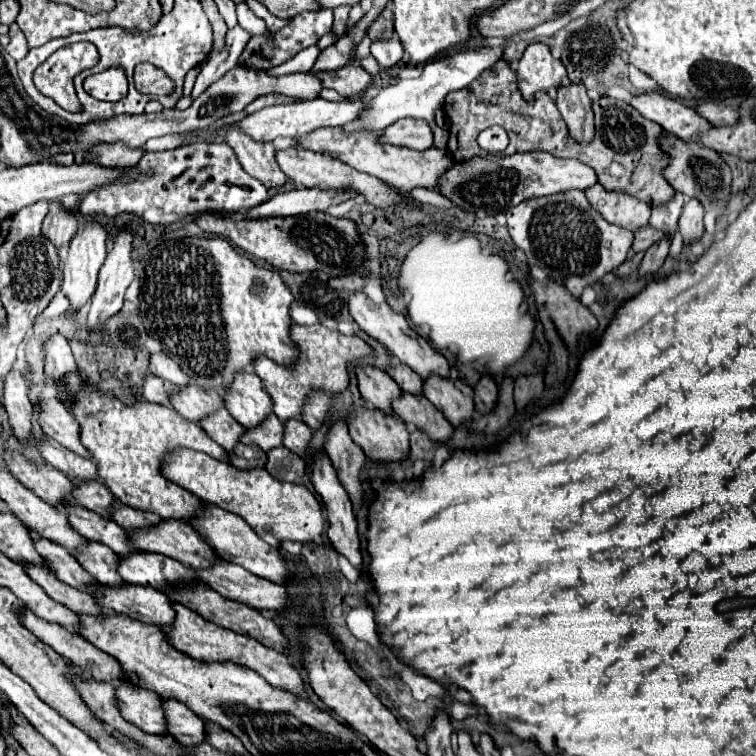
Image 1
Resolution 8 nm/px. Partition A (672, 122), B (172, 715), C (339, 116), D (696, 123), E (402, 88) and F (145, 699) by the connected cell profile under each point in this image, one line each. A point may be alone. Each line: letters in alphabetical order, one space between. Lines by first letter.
A D
B
C
E
F

